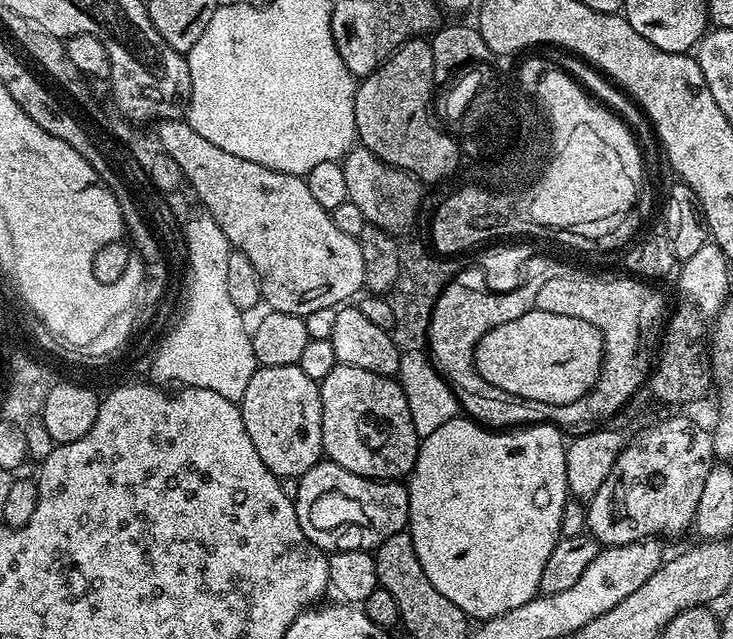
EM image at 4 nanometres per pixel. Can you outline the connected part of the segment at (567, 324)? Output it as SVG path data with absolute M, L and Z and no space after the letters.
M534 310L522 314L522 318L514 318L514 322L494 326L494 330L482 337L476 347L476 369L482 378L486 378L486 382L490 382L490 386L498 386L516 395L518 400L564 404L577 401L595 386L600 367L603 366L603 354L603 334L590 322Z

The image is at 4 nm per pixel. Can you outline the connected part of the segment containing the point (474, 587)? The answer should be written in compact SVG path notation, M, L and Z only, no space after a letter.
M457 418L446 422L446 426L438 426L434 434L423 437L420 441L420 453L416 465L412 467L406 480L408 490L408 526L407 532L412 536L414 550L418 554L418 562L422 562L422 570L426 570L426 578L434 582L436 589L454 606L461 608L473 621L483 622L506 614L526 602L536 599L540 592L542 569L546 566L546 558L554 550L556 541L561 539L560 523L563 506L570 499L566 482L566 447L565 434L552 423L532 423L517 427L515 430L489 430L485 425L471 418Z

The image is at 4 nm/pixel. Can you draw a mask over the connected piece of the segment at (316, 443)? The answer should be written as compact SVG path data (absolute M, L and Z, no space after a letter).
M299 363L286 366L257 367L256 373L246 385L246 394L238 401L242 414L242 426L246 426L246 434L250 434L250 442L254 442L254 450L258 450L258 458L266 462L266 466L277 478L306 475L315 464L321 463L324 456L322 446L322 398L320 385L306 374L302 374Z

